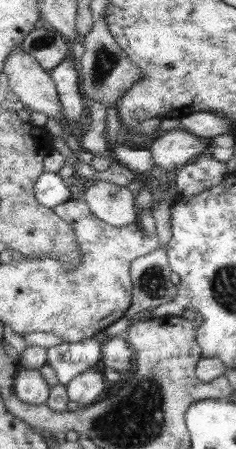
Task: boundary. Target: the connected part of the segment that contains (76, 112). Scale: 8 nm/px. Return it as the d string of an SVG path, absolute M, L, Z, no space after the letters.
M67 57L49 71L49 74L56 85L58 99L66 119L70 123L76 123L84 113L86 102L78 88L78 71L72 64L72 58Z

